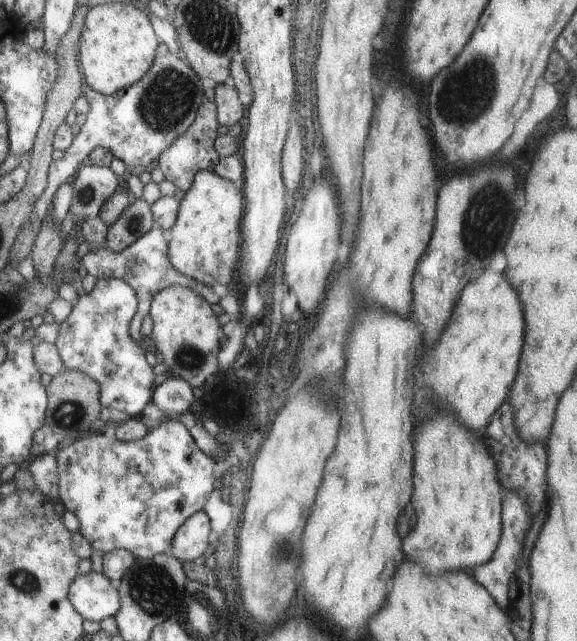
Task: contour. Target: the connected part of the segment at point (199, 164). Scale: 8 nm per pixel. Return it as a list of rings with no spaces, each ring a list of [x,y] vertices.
[[[205,100],[199,108],[194,124],[170,148],[166,149],[162,156],[158,157],[158,167],[164,173],[166,180],[170,180],[176,188],[186,192],[194,184],[196,173],[214,171],[215,166],[219,164],[219,151],[215,146],[216,136],[218,136],[216,130],[221,125],[218,119],[215,101]]]

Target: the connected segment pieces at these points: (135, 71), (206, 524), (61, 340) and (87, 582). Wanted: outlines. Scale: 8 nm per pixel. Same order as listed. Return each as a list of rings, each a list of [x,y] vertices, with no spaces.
[[[120,2],[89,8],[79,42],[79,60],[90,88],[103,95],[118,93],[138,82],[155,62],[158,40],[148,16]]]
[[[204,510],[192,512],[178,527],[166,553],[181,561],[194,560],[209,549],[210,518]]]
[[[114,277],[99,278],[91,292],[81,292],[78,300],[72,304],[69,316],[60,324],[59,335],[55,342],[65,370],[83,372],[99,384],[99,399],[104,408],[126,412],[128,416],[137,418],[153,401],[154,378],[158,378],[154,376],[155,368],[146,362],[146,352],[131,335],[131,320],[138,312],[138,306],[138,295],[125,280]]]
[[[90,571],[78,578],[70,588],[70,599],[86,620],[101,623],[122,608],[119,590],[103,572]]]

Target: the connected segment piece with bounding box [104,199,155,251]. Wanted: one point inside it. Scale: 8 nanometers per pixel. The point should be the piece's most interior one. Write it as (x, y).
(138, 218)

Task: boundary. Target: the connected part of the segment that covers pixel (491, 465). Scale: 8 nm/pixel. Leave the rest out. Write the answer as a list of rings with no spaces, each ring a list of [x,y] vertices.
[[[452,412],[428,418],[428,422],[418,428],[416,438],[416,494],[412,496],[412,506],[418,522],[404,538],[404,552],[408,554],[408,560],[428,566],[428,574],[460,569],[469,572],[486,564],[496,554],[503,534],[502,484],[496,460],[489,446],[484,444],[484,436],[468,430],[456,414],[450,414]]]

